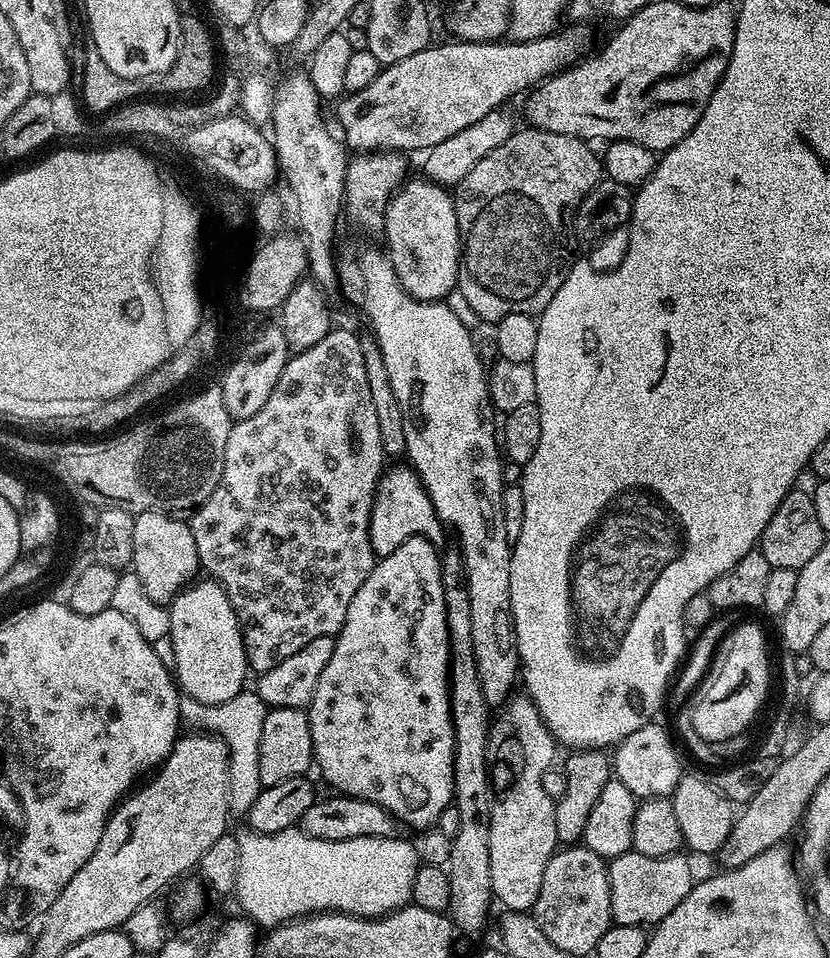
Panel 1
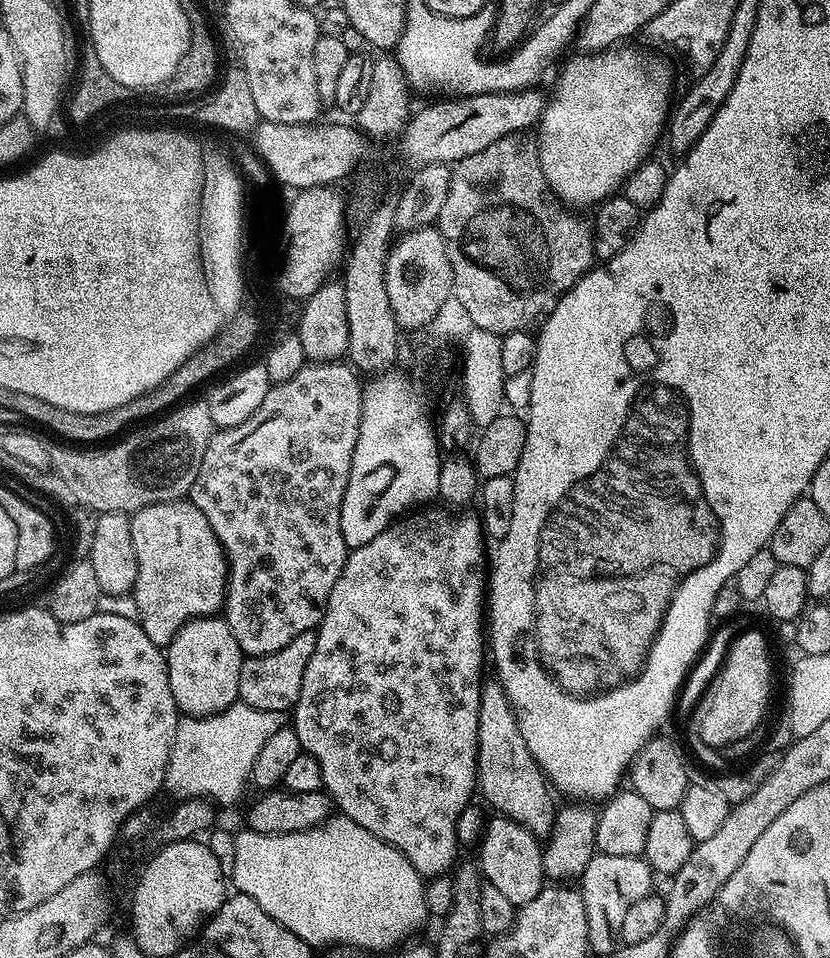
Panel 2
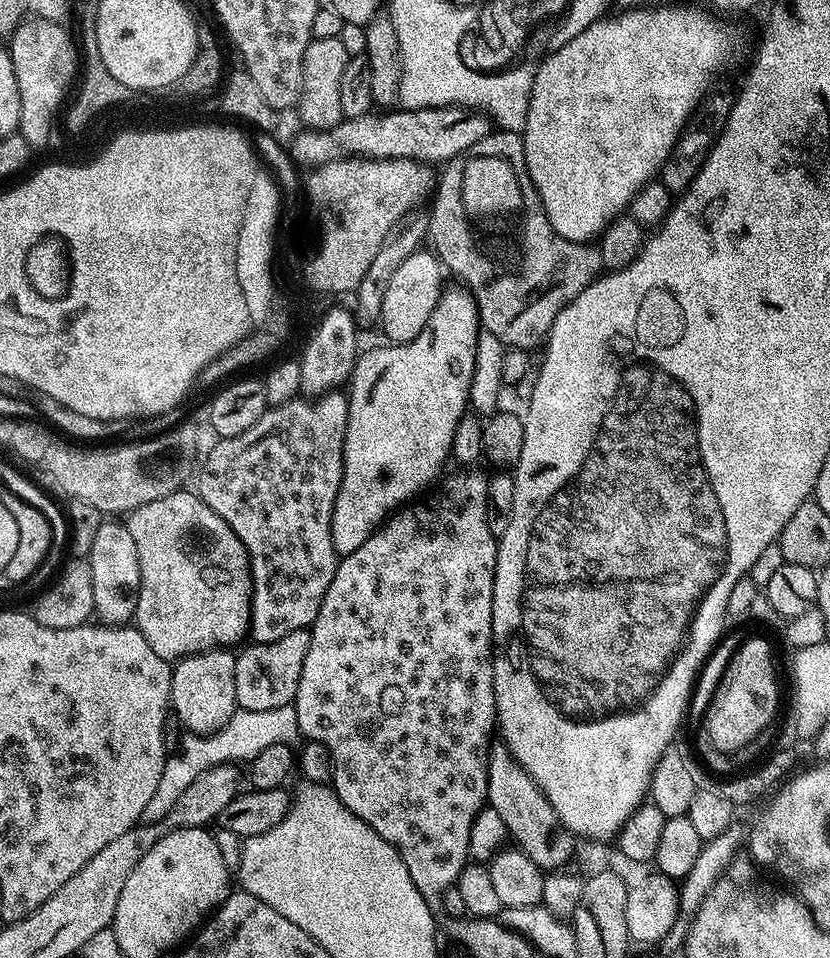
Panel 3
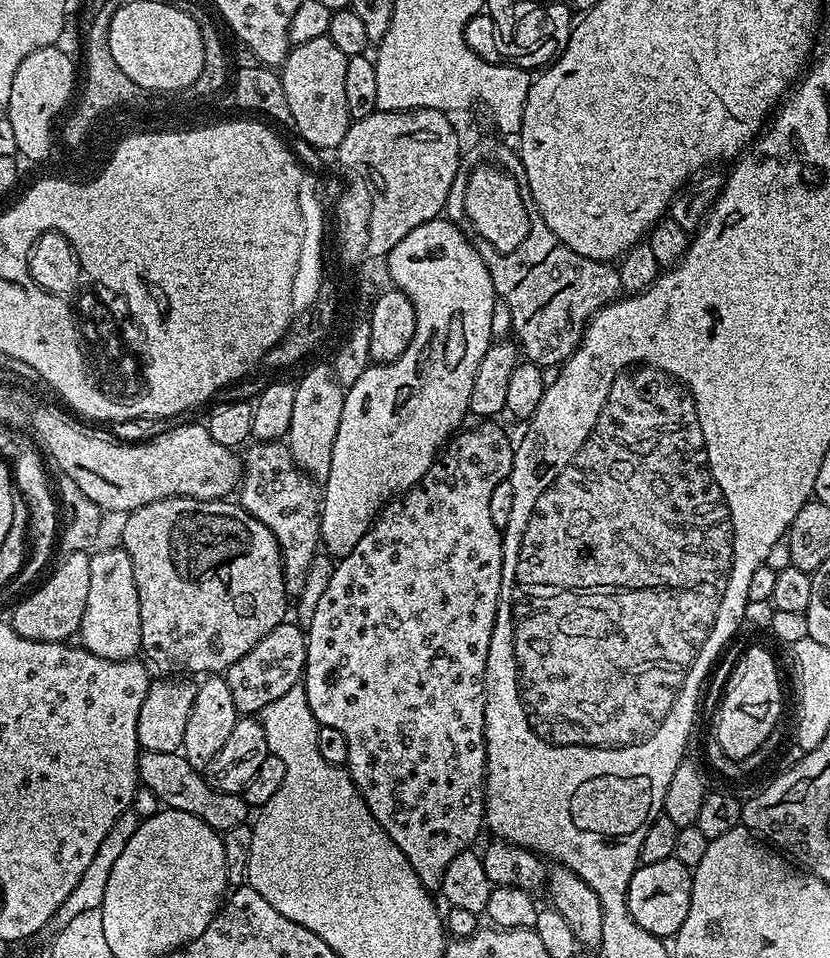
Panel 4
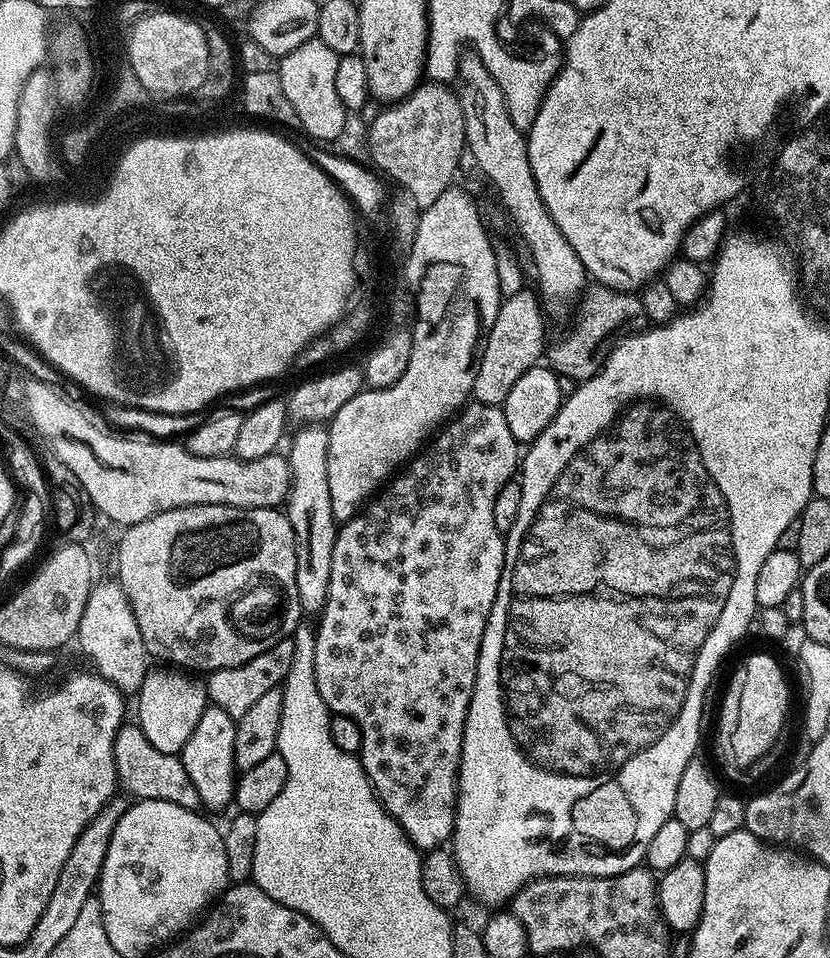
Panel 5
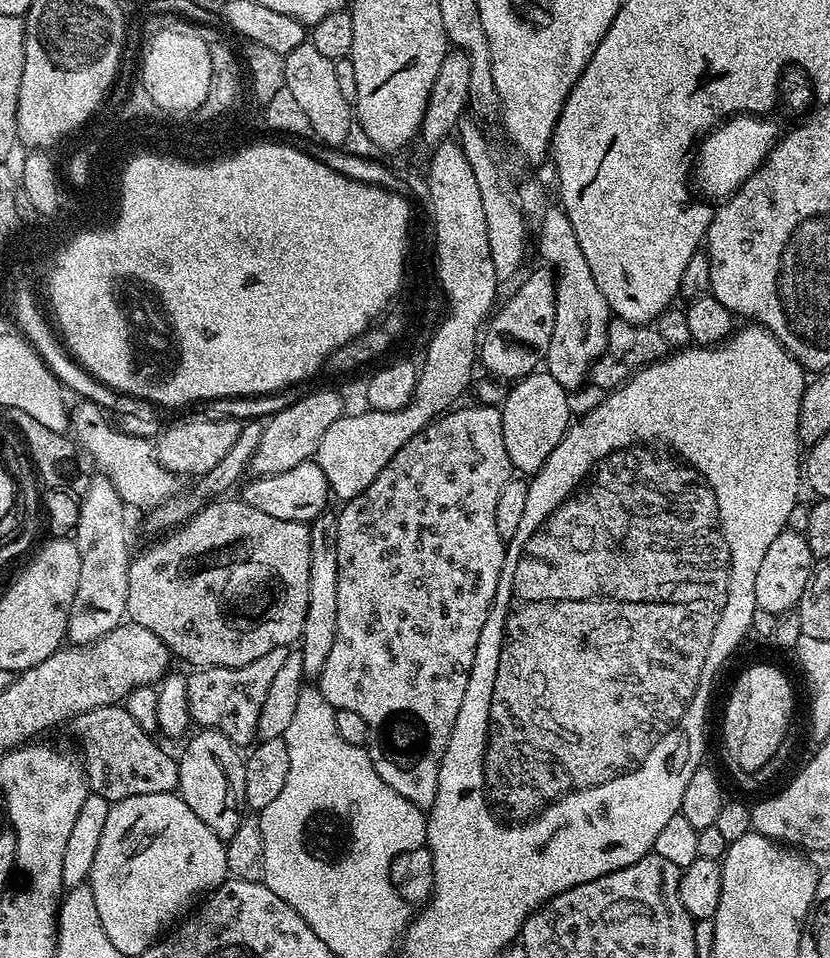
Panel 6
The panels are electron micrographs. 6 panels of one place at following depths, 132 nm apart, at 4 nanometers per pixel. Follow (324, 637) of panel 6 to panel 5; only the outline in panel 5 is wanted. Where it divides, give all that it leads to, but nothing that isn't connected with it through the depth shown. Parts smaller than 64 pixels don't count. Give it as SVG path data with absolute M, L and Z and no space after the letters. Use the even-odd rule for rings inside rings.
M323 423L305 424L295 429L287 445L286 459L292 475L286 511L296 539L294 582L298 586L301 613L308 618L319 617L326 606L326 590L330 586L330 562L334 562L334 542L338 522L330 506L330 478L328 477L328 430Z

